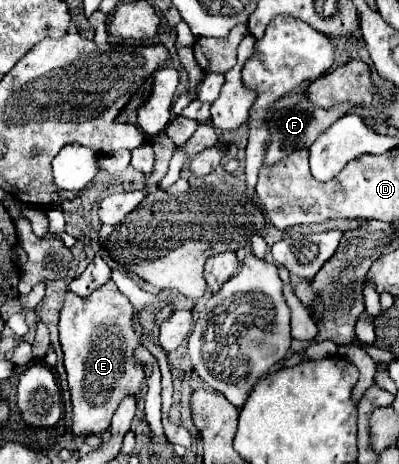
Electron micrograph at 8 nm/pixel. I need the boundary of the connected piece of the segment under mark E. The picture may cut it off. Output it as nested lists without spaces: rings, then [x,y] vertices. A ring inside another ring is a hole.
[[[113,280],[105,282],[103,286],[99,286],[95,292],[91,292],[85,298],[73,292],[67,292],[65,296],[65,304],[61,310],[61,320],[59,320],[59,340],[65,354],[67,380],[69,380],[71,400],[73,400],[73,434],[75,436],[85,438],[91,434],[105,432],[111,424],[111,416],[117,410],[119,402],[125,396],[133,396],[133,388],[141,388],[141,380],[145,378],[145,372],[137,370],[139,362],[135,360],[135,350],[141,346],[133,326],[135,314],[137,314],[135,306],[129,302],[125,294],[117,290]],[[95,338],[117,338],[117,340],[113,346],[95,346]]]

